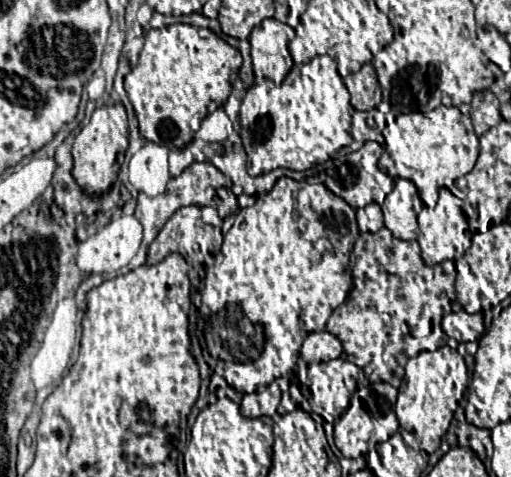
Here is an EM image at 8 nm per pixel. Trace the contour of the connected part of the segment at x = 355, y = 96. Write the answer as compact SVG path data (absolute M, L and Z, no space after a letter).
M364 65L358 73L344 77L344 83L352 95L352 107L360 111L374 109L382 101L382 92L372 65Z

